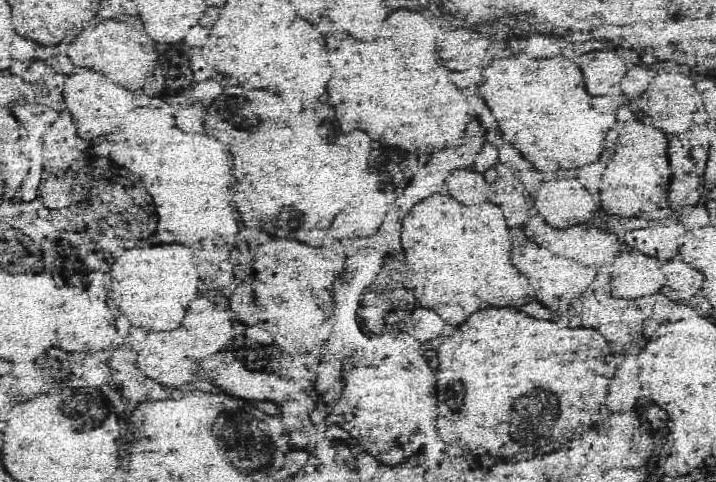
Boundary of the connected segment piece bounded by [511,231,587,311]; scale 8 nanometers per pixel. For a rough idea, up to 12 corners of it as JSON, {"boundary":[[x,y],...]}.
{"boundary":[[513,235],[511,265],[535,299],[565,311],[585,269]]}

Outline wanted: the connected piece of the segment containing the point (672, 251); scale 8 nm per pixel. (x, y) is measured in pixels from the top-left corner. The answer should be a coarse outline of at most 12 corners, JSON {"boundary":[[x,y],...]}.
{"boundary":[[675,215],[627,235],[631,249],[671,261],[685,229]]}

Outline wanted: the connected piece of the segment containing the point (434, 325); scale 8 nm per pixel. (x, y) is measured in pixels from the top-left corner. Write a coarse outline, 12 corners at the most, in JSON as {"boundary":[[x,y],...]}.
{"boundary":[[415,309],[407,333],[421,345],[439,337],[445,323],[435,313]]}

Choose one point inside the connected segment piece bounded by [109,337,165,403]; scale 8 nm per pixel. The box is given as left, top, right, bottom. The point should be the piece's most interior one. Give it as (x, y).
(135, 388)

